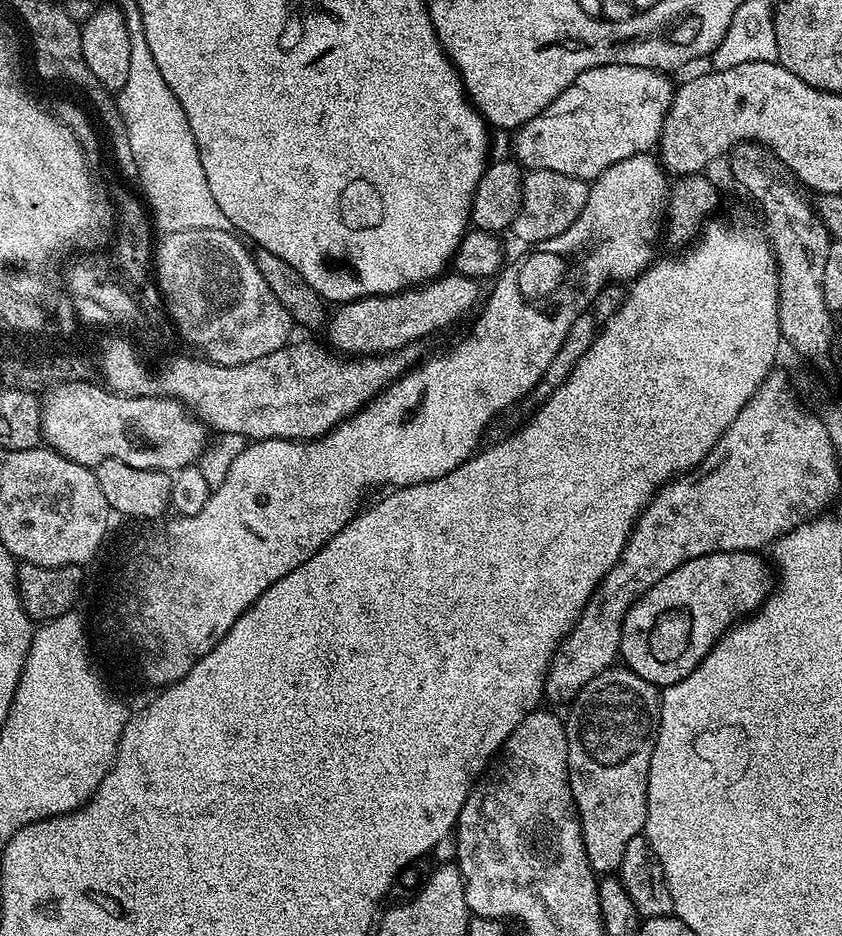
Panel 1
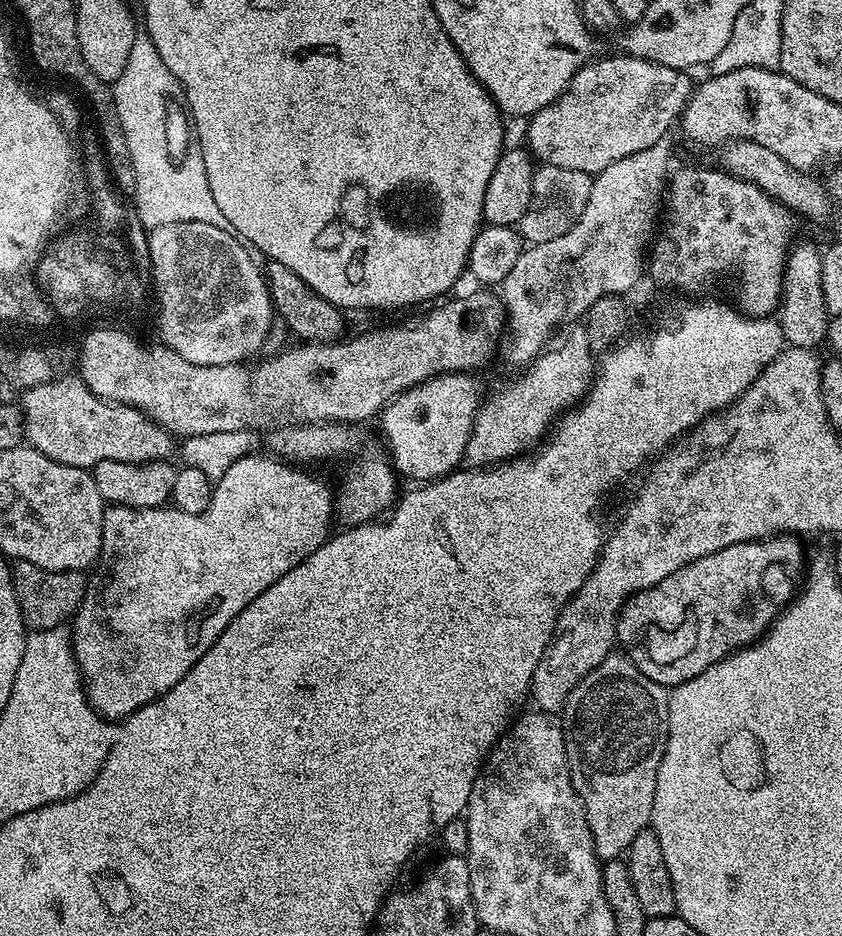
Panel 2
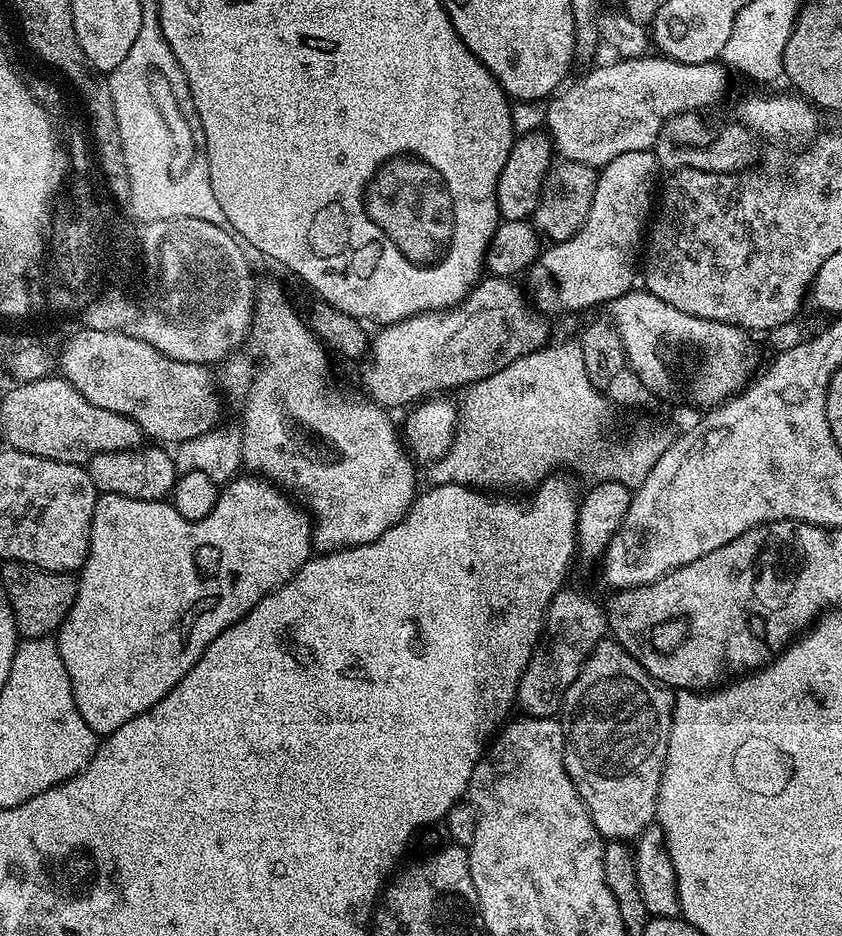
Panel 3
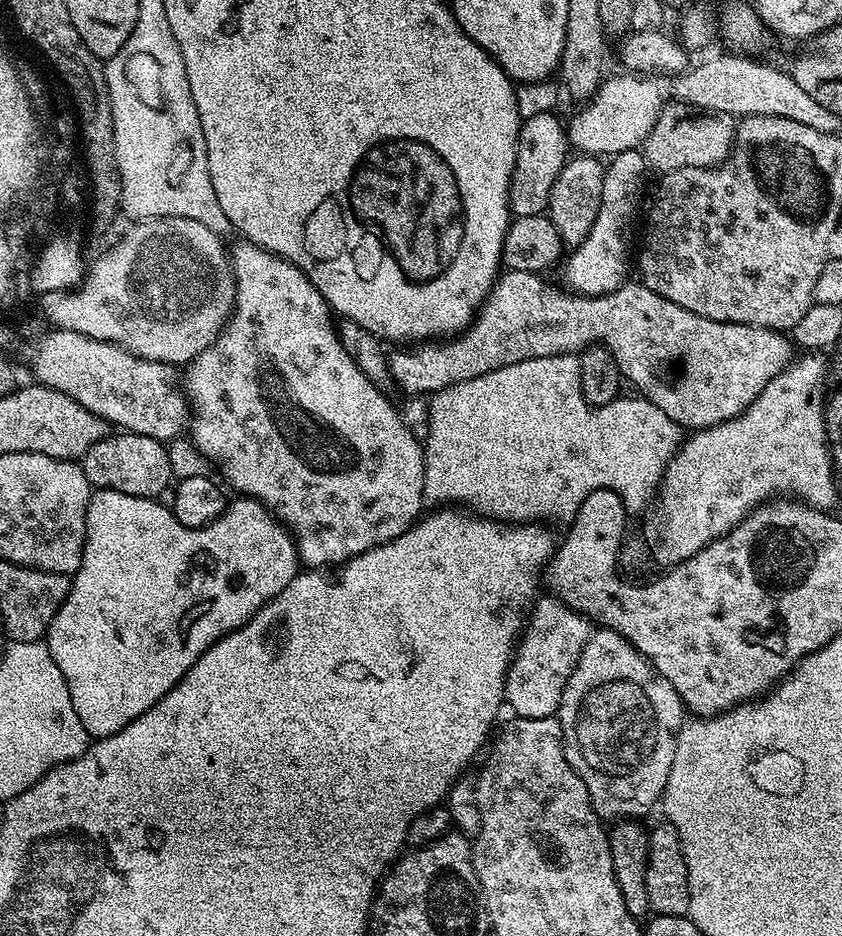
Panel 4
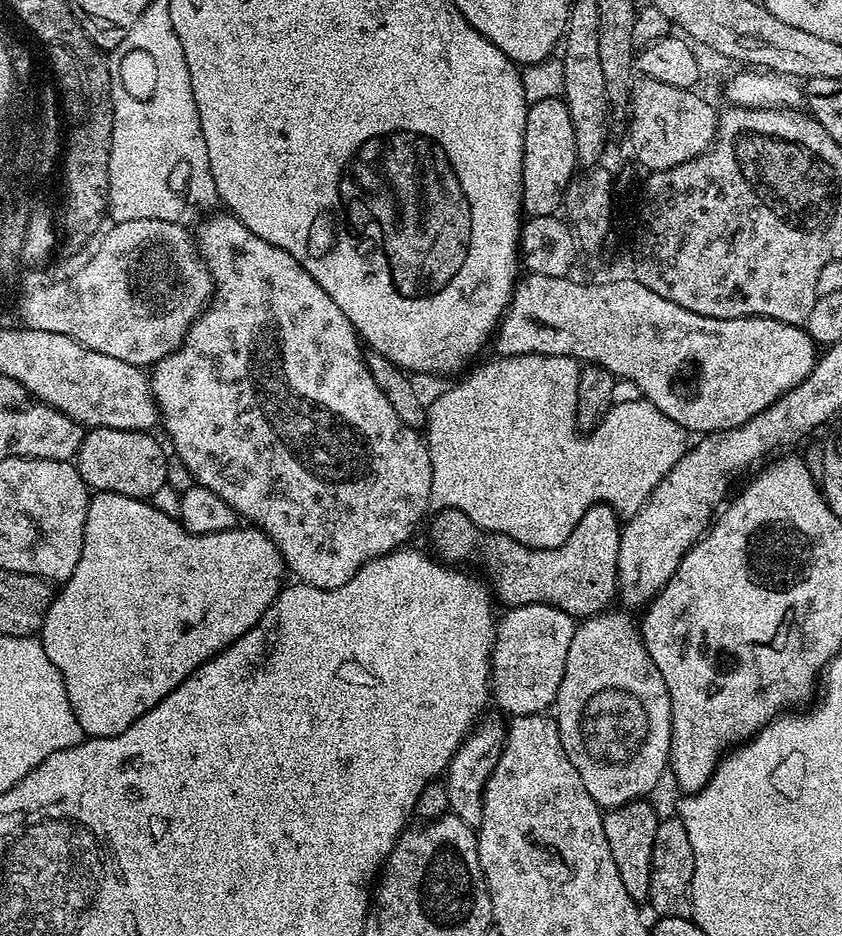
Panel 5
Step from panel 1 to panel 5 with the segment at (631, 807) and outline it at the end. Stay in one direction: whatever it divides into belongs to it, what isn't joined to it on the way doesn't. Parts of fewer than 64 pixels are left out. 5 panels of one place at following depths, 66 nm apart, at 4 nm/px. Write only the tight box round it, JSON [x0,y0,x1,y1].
[554,610,672,810]

